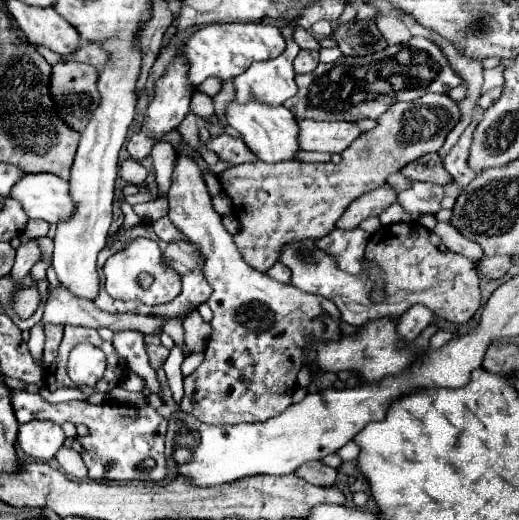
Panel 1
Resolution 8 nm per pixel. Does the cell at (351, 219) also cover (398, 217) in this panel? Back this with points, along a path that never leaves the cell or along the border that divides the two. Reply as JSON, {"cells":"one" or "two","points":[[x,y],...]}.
{"cells":"two","points":[[379,217],[386,209],[388,209],[388,207],[390,207],[390,205],[393,205],[397,202]]}

